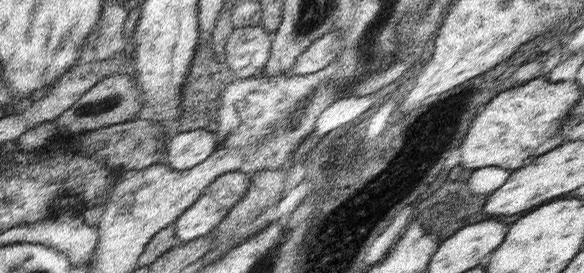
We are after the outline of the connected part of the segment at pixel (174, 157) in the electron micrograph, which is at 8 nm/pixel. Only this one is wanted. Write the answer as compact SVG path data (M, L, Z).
M205 128L173 134L164 161L175 171L185 171L203 163L217 149L216 133Z

